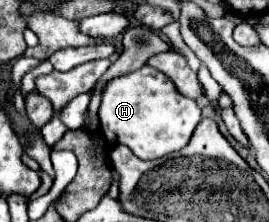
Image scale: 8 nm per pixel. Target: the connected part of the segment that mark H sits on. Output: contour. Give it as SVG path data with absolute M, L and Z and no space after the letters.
M143 65L125 77L113 79L105 91L99 107L101 131L109 143L127 145L139 159L151 161L185 147L201 121L201 109L193 99L177 93L175 85L153 67Z

